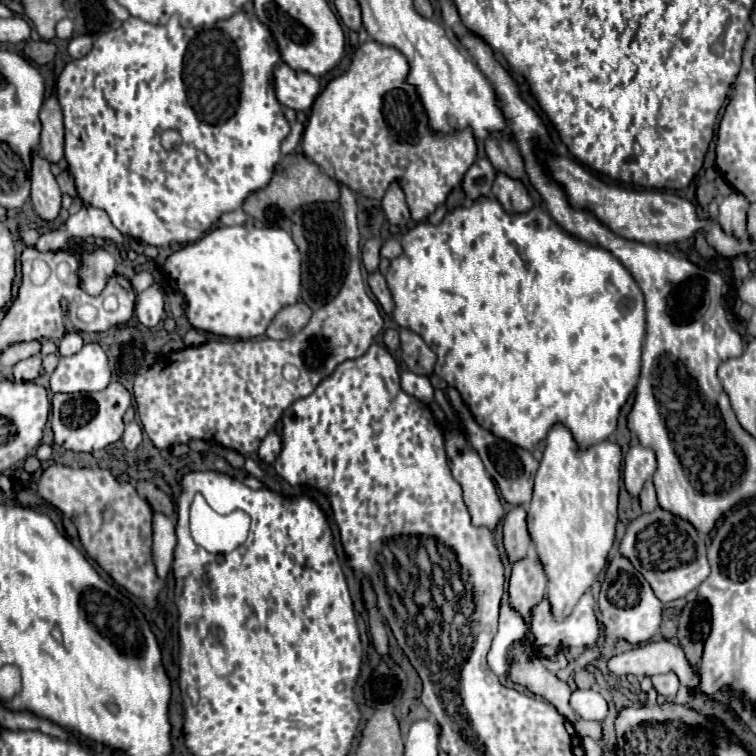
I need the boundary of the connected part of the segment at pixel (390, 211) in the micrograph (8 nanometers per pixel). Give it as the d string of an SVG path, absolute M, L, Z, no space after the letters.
M391 182L391 186L387 188L387 192L385 192L383 200L381 200L381 206L383 206L383 212L387 214L391 224L397 224L401 228L407 226L409 208L405 204L405 194L403 194L399 182Z

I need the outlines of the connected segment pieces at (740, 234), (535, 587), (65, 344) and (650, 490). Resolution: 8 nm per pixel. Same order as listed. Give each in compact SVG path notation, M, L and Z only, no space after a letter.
M731 192L719 204L719 224L721 228L733 238L745 238L745 212L747 212L747 198L739 192Z
M535 554L527 556L527 560L519 560L513 564L511 578L509 578L509 606L517 610L525 622L531 622L533 608L545 596L547 578L543 576L543 566Z
M77 332L65 334L63 340L61 340L61 344L59 344L59 354L61 356L71 356L71 354L79 352L81 346L83 346L83 338Z
M651 480L643 486L643 492L639 496L639 502L641 502L641 510L643 512L653 512L659 506L657 504L657 496L655 496L655 488L653 488L653 482Z

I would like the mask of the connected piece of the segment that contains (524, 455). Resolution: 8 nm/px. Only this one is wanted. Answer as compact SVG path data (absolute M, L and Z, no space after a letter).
M465 410L459 412L461 414L461 422L469 434L469 442L471 446L475 448L475 452L479 454L479 458L483 460L483 466L485 470L489 472L489 476L493 478L493 482L497 484L501 496L511 504L511 506L521 506L521 504L527 504L531 500L531 492L533 492L533 476L539 468L539 462L533 458L531 452L519 448L519 446L513 446L505 440L499 440L495 438L491 432L483 430L471 416L465 414Z

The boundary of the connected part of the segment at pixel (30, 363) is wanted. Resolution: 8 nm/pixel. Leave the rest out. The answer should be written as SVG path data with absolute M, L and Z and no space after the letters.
M31 356L13 366L13 376L17 382L27 382L35 380L41 372L41 356Z

